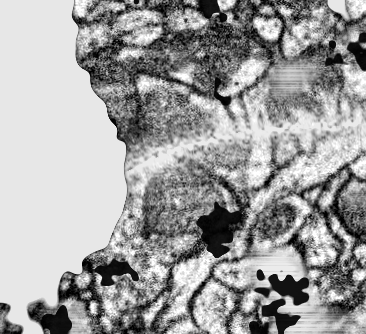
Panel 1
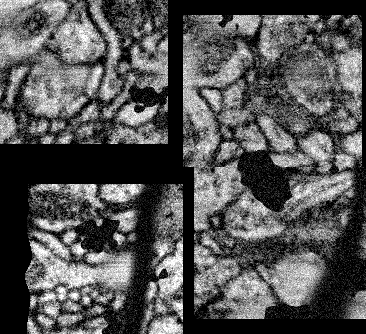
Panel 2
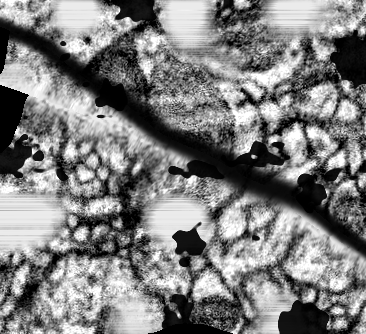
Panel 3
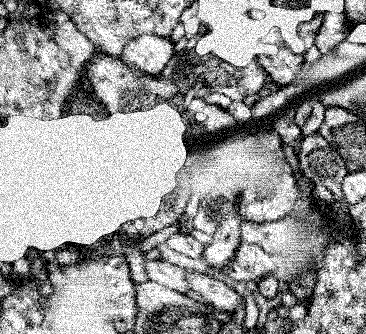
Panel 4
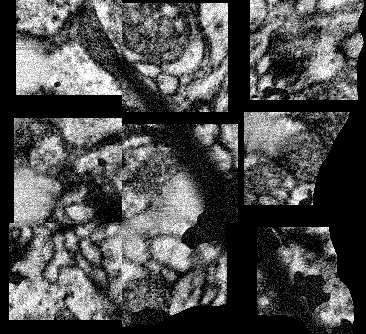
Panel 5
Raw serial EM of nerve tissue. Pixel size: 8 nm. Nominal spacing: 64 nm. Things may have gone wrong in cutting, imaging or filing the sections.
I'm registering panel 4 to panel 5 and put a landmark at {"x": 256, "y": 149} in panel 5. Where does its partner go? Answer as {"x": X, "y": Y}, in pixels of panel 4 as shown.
{"x": 313, "y": 135}

